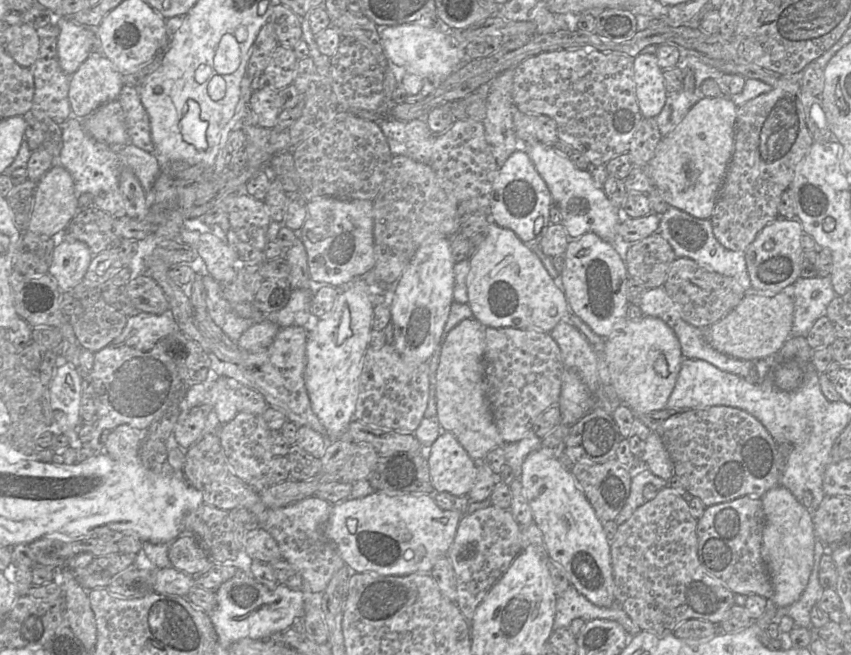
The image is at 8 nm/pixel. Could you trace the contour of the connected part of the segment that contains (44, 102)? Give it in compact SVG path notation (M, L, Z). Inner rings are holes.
M51 25L37 31L41 38L39 56L29 68L35 86L32 109L43 111L62 125L73 116L68 97L71 76L65 74L59 65L57 26Z

